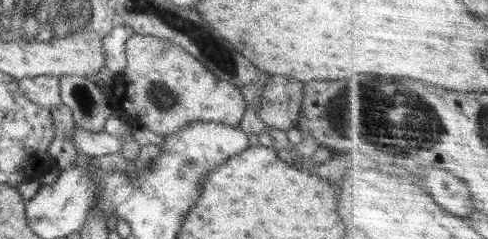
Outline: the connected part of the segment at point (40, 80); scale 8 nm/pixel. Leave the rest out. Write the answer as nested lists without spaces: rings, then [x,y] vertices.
[[[51,75],[25,77],[18,80],[19,89],[23,97],[43,107],[43,109],[57,109],[61,105],[59,78]]]

